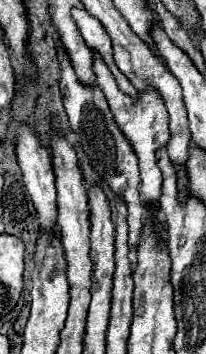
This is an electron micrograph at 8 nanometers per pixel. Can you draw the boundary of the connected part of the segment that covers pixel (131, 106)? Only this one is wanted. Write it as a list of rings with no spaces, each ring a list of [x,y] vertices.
[[[93,51],[93,71],[95,71],[95,79],[97,85],[101,87],[101,91],[105,93],[109,107],[115,115],[115,121],[119,125],[119,129],[123,131],[123,135],[129,139],[133,151],[137,153],[139,159],[139,171],[141,171],[141,199],[147,205],[157,205],[159,195],[161,195],[161,169],[157,167],[157,149],[169,143],[169,117],[167,117],[167,109],[163,105],[163,99],[159,97],[159,93],[155,93],[153,89],[147,89],[147,93],[137,93],[137,99],[133,99],[131,95],[123,93],[117,87],[117,81],[113,77],[113,73],[109,71],[109,67],[103,63],[103,59],[99,57],[97,51]]]

